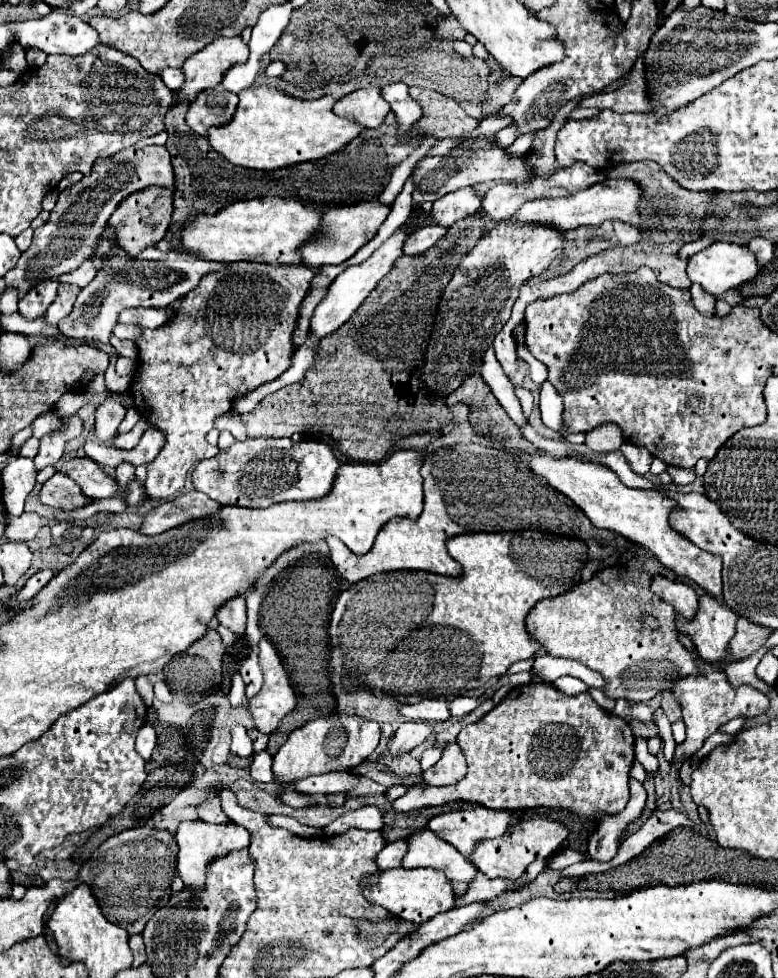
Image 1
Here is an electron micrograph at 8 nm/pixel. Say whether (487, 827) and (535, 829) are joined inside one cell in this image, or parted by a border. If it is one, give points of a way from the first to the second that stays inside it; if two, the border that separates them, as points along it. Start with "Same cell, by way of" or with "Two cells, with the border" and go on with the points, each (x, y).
Two cells, with the border (471, 860), (479, 841), (494, 839), (500, 834), (505, 834), (510, 824), (515, 824), (517, 821)

